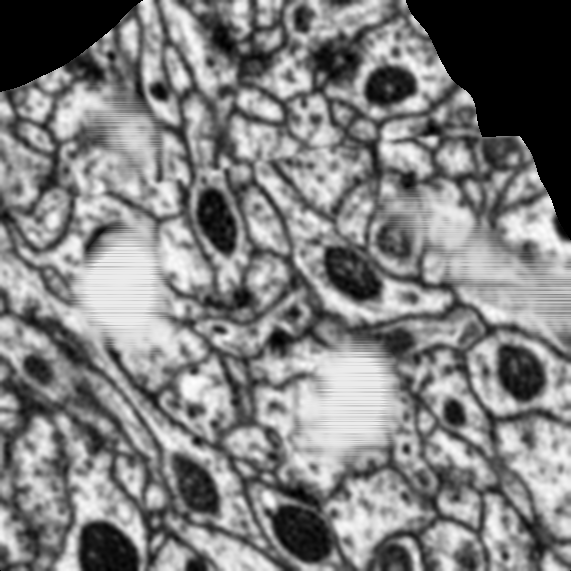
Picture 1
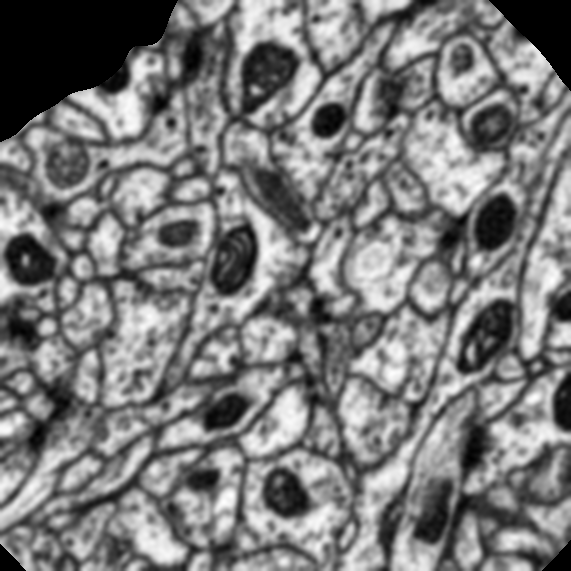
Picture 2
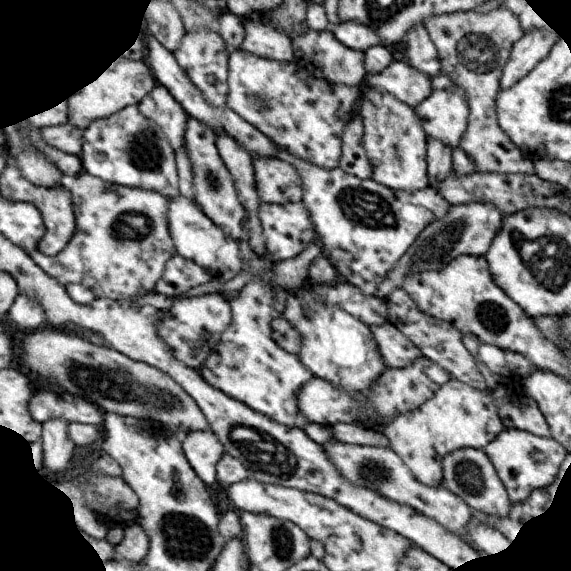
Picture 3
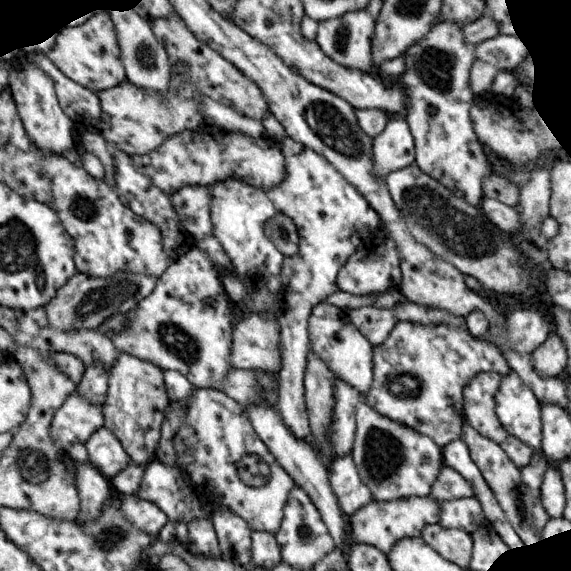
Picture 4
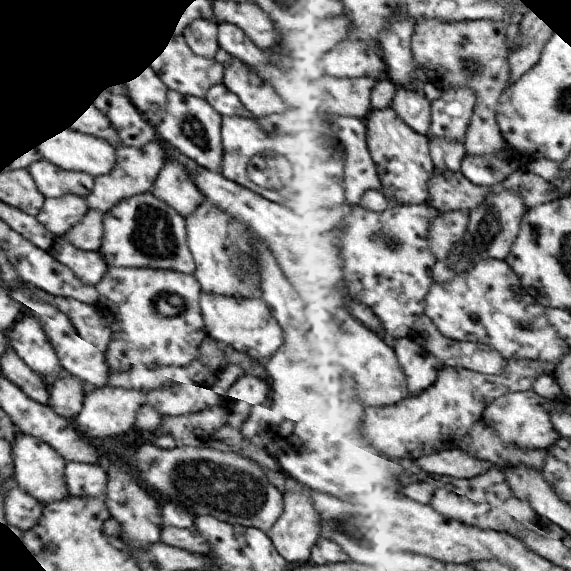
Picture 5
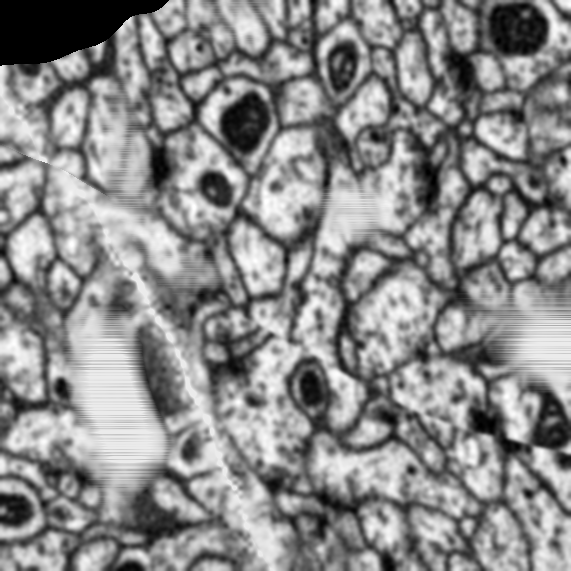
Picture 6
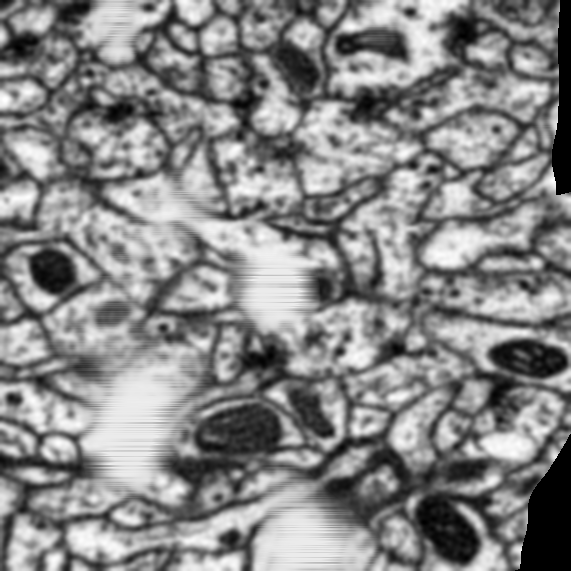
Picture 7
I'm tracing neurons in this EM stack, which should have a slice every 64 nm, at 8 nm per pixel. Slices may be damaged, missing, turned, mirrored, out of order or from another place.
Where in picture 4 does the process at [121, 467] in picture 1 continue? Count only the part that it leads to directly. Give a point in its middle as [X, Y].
[394, 147]

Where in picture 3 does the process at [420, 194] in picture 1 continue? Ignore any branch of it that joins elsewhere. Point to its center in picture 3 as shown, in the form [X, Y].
[443, 116]

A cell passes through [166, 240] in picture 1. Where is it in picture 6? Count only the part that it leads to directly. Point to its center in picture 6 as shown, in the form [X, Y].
[259, 260]

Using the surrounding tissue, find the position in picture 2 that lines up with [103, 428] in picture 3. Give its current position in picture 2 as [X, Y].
[481, 495]

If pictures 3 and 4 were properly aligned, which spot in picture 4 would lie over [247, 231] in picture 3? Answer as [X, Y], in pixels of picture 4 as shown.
[300, 348]

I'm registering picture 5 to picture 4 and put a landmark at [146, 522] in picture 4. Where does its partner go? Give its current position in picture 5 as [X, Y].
[343, 61]

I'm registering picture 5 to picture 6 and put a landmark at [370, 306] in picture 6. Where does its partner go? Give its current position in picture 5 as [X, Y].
[361, 272]

